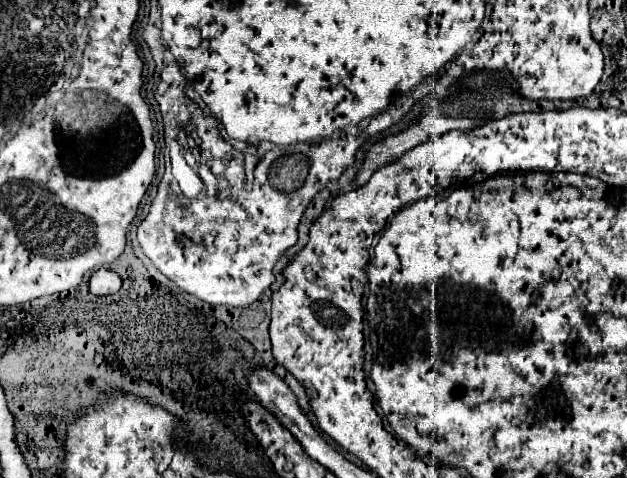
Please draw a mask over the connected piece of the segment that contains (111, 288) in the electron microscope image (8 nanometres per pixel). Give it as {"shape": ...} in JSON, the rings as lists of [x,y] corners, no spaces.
{"shape":[[[98,269],[90,277],[90,293],[92,295],[110,295],[122,287],[122,279],[118,273],[110,269]]]}

